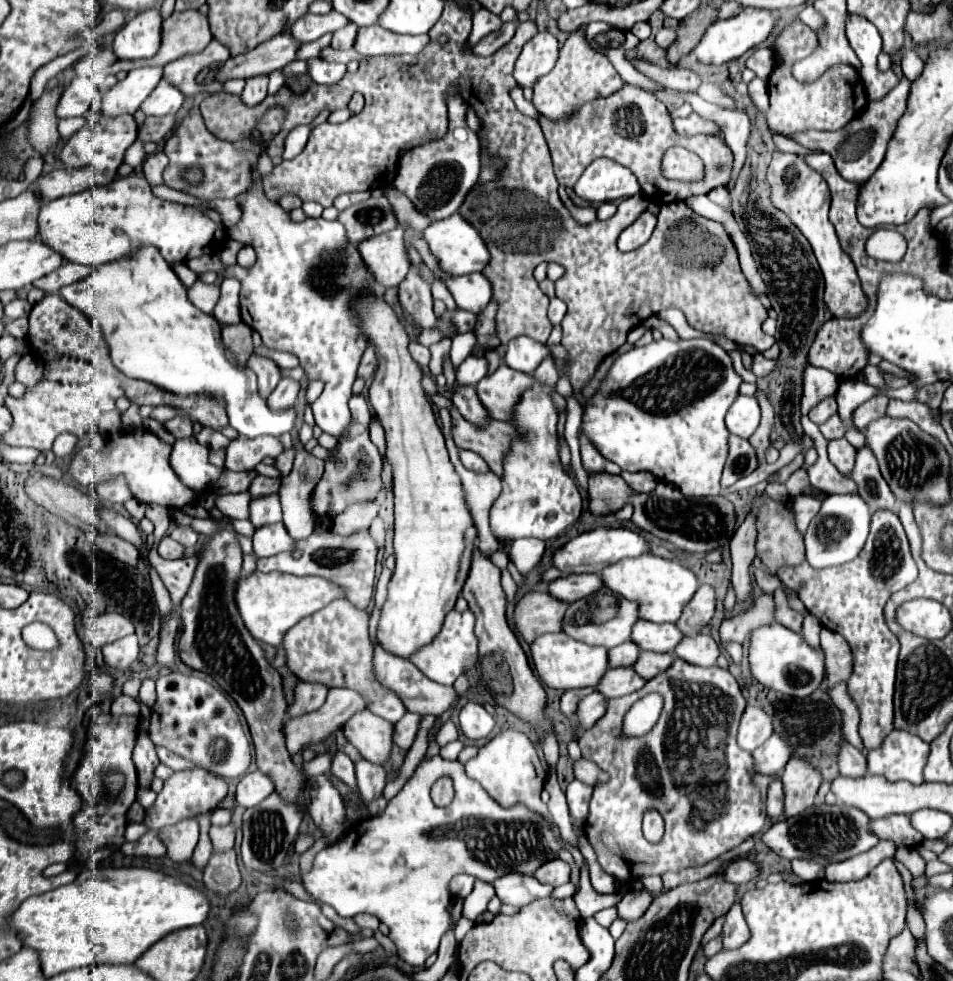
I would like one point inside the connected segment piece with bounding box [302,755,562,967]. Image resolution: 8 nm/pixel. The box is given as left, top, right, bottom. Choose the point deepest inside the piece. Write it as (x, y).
(398, 867)

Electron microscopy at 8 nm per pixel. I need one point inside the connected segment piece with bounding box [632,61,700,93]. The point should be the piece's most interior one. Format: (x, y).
(680, 80)

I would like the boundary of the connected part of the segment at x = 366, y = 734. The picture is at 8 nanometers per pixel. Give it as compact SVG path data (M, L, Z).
M358 711L344 723L342 731L348 743L352 743L364 759L378 765L388 763L394 731L392 723L370 711Z

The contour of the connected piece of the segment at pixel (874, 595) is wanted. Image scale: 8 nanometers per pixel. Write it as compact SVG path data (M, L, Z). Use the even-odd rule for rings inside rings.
M886 509L872 515L870 535L858 559L822 571L814 571L808 563L802 563L798 567L782 569L778 577L790 589L796 589L800 583L804 583L798 593L804 607L820 619L822 627L840 633L848 641L854 655L848 691L860 709L860 737L868 751L878 749L886 735L894 729L892 697L900 649L896 635L886 627L882 609L892 593L904 589L918 577L918 567L912 559L910 545L898 515Z

